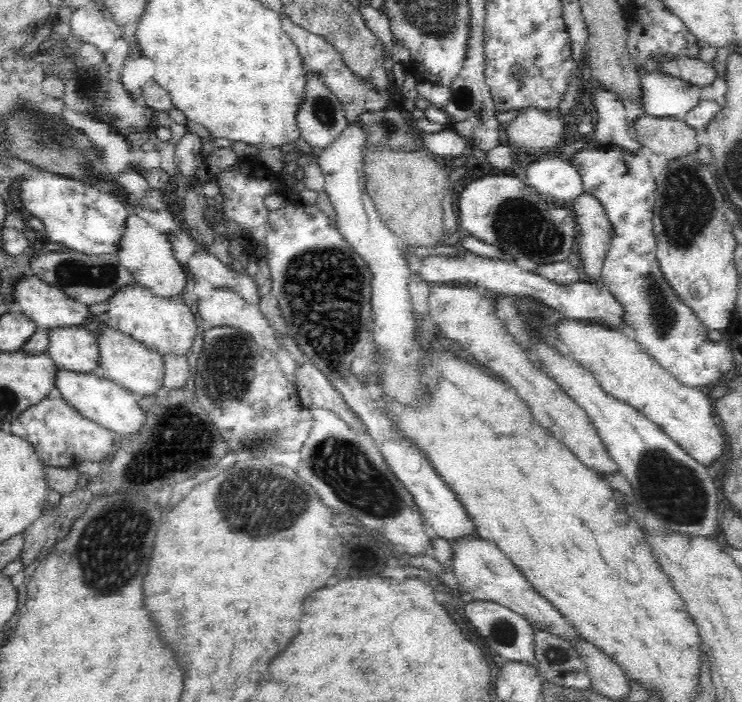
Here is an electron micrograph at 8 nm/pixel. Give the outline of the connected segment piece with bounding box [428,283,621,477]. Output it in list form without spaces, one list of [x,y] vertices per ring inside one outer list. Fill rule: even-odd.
[[[436,283],[430,287],[428,304],[430,318],[436,328],[442,331],[442,336],[454,340],[462,350],[468,351],[476,361],[484,364],[492,375],[500,376],[514,388],[518,397],[528,404],[538,424],[564,444],[586,468],[602,477],[604,474],[621,474],[618,463],[610,458],[584,408],[561,388],[559,382],[552,380],[544,370],[535,368],[532,357],[512,338],[502,320],[496,316],[494,305],[478,288]]]

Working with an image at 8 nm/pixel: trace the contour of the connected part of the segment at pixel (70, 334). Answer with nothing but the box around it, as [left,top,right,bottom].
[47,328,101,375]

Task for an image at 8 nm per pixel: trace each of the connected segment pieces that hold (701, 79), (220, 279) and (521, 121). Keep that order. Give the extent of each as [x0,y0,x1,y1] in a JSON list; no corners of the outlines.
[[662,58,717,88],[188,251,260,302],[503,107,569,150]]

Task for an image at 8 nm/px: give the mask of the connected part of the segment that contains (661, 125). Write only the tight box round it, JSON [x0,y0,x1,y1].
[633,112,698,160]

